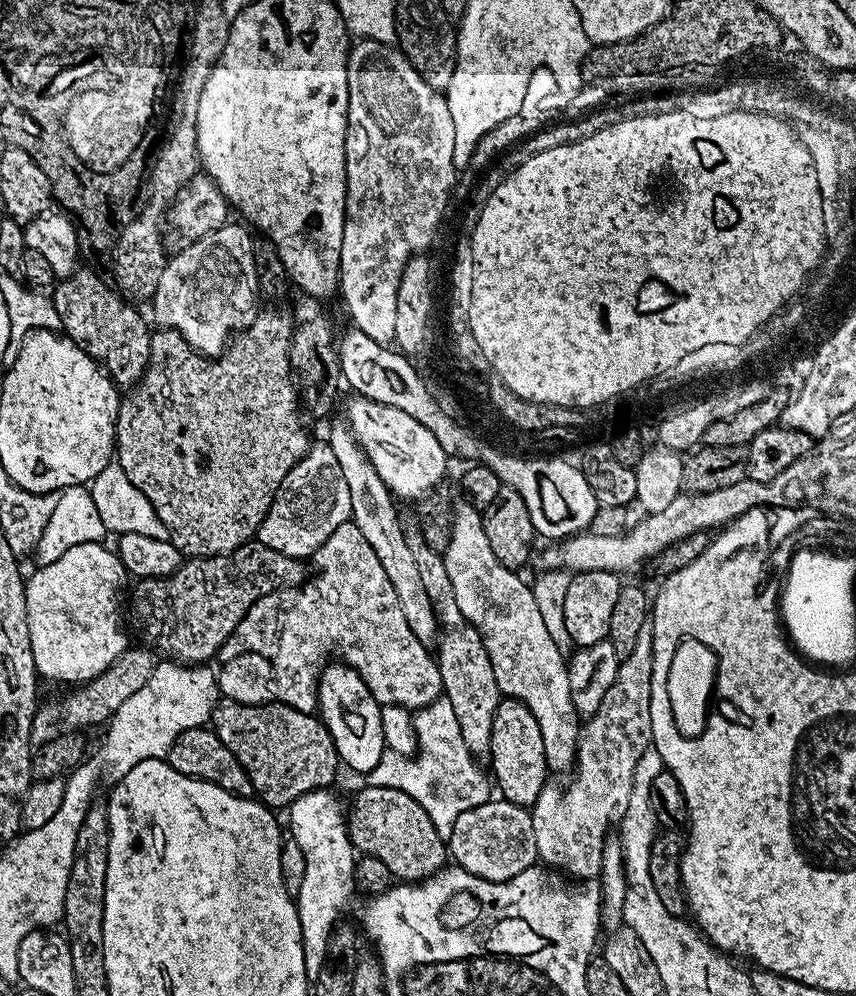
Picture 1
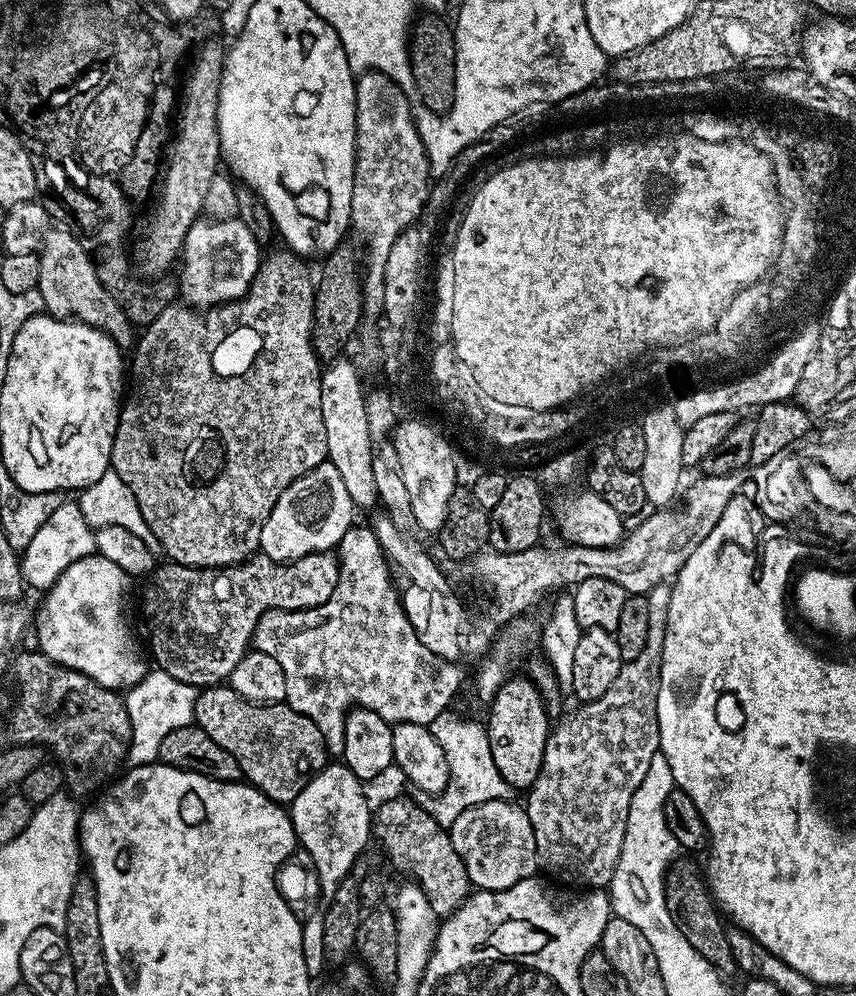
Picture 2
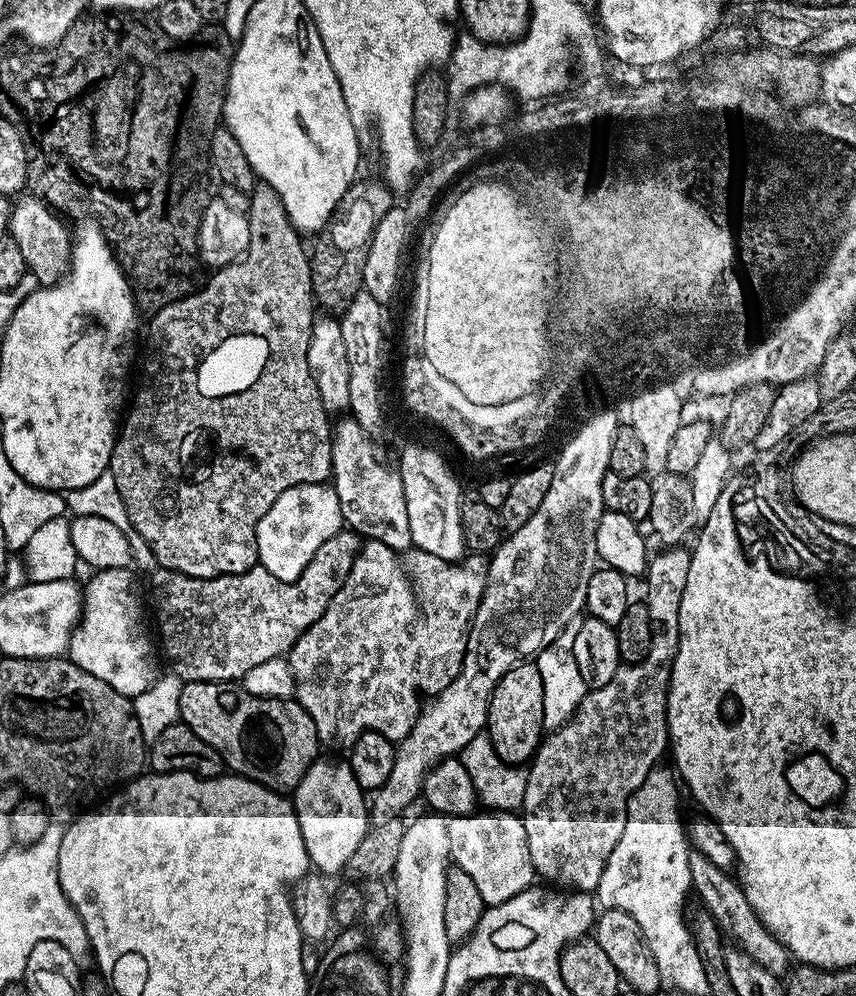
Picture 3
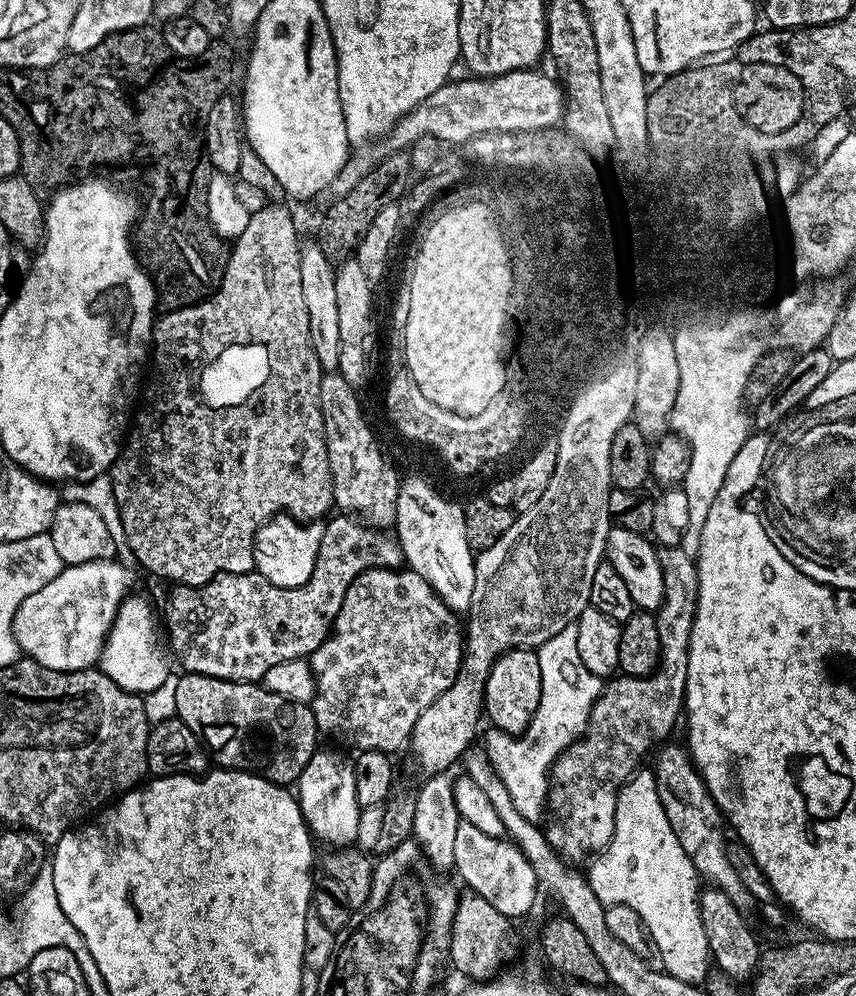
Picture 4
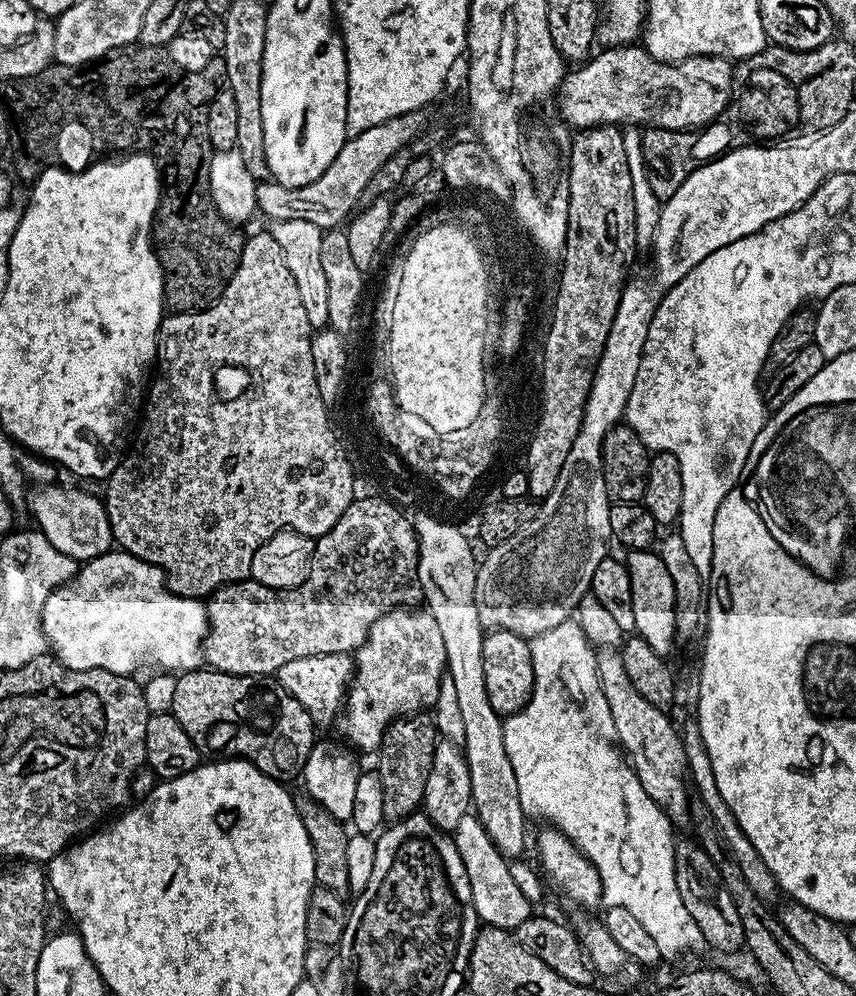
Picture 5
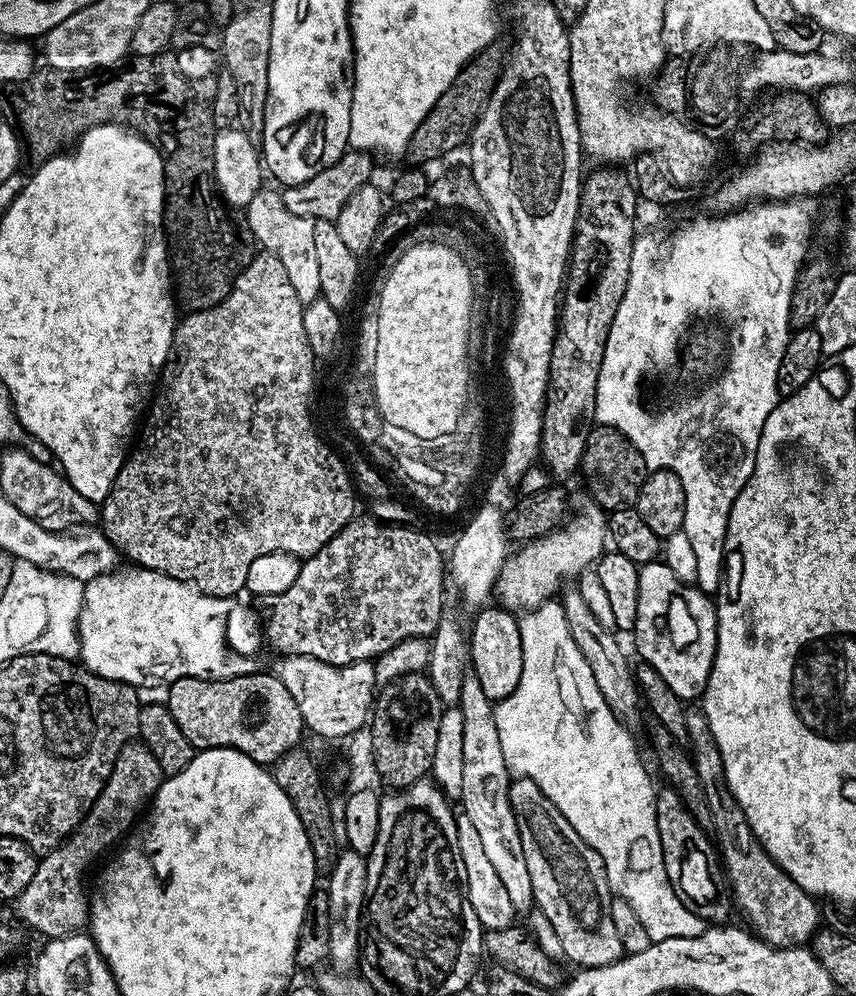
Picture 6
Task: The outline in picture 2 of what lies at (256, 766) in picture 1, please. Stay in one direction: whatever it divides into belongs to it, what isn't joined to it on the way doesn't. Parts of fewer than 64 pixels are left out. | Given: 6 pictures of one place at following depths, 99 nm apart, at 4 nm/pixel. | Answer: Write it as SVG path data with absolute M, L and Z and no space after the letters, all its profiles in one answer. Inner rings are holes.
M208 686L197 695L194 723L222 750L234 754L247 783L281 806L291 805L330 760L322 733L306 714L298 714L286 702L252 704L230 686Z

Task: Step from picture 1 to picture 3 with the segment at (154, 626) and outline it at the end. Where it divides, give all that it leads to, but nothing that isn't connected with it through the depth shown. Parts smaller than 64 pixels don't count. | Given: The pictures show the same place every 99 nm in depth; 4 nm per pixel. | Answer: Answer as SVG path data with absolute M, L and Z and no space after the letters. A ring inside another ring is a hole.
M341 530L318 547L309 564L296 581L280 581L269 570L261 566L233 576L215 576L203 580L197 576L187 576L169 568L157 567L152 576L152 608L156 611L156 628L160 631L158 644L164 647L164 656L173 673L180 680L218 680L236 682L261 662L270 662L275 656L283 657L296 641L297 633L288 632L299 620L305 625L318 622L330 606L334 594L346 582L354 566L354 558L359 554L362 540L351 530Z

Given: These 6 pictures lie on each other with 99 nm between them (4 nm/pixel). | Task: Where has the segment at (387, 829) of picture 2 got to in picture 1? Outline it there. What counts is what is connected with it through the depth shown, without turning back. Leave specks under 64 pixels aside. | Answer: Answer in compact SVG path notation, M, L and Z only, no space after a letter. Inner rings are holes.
M368 784L356 796L352 808L347 809L346 819L348 822L348 837L352 842L353 849L357 853L378 858L386 865L389 877L400 882L419 882L428 876L435 876L445 867L450 853L445 837L438 834L434 822L430 822L430 814L410 794L402 790L394 790L386 786L374 786Z

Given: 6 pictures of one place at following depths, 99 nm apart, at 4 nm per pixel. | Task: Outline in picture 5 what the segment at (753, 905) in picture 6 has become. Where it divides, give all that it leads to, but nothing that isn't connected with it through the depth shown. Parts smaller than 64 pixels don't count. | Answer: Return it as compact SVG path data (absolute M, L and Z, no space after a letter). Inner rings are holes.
M688 718L688 721L682 724L682 735L690 784L695 795L704 801L710 814L715 818L716 825L720 827L722 838L726 838L730 850L734 850L734 858L738 858L738 866L742 869L742 878L746 878L746 882L750 882L750 890L754 890L754 894L761 900L771 901L771 896L777 895L778 892L774 874L770 874L770 866L766 866L766 862L762 862L762 854L758 854L758 850L754 850L750 838L746 838L746 834L738 826L734 814L730 814L730 806L726 806L726 802L722 802L722 794L718 794L718 782L714 782L714 766L710 766L710 754L706 754L706 742L702 742L702 734L696 719Z

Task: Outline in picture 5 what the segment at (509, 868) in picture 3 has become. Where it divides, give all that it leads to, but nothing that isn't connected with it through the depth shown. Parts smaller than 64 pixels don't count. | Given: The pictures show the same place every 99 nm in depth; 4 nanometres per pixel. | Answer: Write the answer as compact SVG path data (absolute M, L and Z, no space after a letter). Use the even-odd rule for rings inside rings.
M475 814L464 816L462 822L458 822L454 839L458 854L462 858L462 866L466 866L466 874L470 878L472 905L477 917L485 925L509 930L514 930L519 924L526 922L526 918L533 915L533 905L529 904L522 891L518 890L508 869L509 861L481 826L480 819Z

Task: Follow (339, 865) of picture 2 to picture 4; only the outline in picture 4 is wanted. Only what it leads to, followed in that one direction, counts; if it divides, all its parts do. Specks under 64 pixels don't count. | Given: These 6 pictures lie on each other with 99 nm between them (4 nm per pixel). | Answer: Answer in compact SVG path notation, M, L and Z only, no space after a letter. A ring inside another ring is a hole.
M316 751L310 762L306 762L306 770L302 770L299 788L300 813L313 837L317 841L325 840L328 846L351 845L358 834L361 807L358 794L354 794L354 770L350 760L340 752Z

